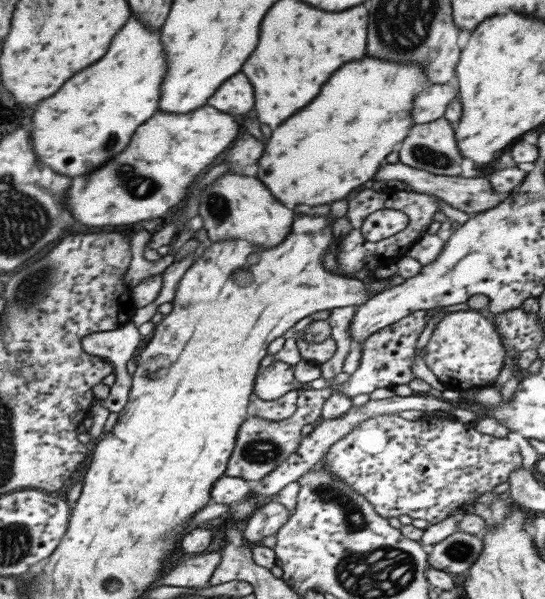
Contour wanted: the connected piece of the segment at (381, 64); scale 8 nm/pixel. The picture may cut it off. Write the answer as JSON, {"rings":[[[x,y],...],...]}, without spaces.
{"rings":[[[365,56],[361,62],[345,64],[329,76],[311,104],[303,106],[297,114],[279,124],[277,132],[271,132],[265,142],[263,156],[257,160],[256,180],[265,184],[271,196],[281,204],[307,204],[313,208],[345,198],[355,190],[355,186],[373,180],[383,156],[387,156],[405,138],[413,126],[411,101],[421,88],[428,85],[423,68],[415,62],[387,62]]]}

